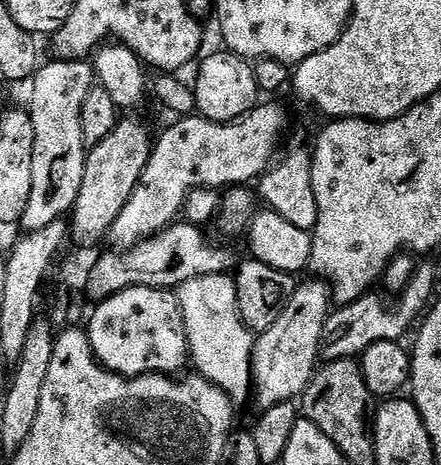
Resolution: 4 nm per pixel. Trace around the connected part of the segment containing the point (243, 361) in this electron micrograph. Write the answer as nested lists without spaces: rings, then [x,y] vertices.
[[[231,274],[197,276],[177,287],[179,307],[183,310],[183,323],[187,333],[190,361],[202,377],[231,398],[232,403],[248,401],[252,393],[251,353],[255,347],[253,331],[239,315],[237,288]]]

